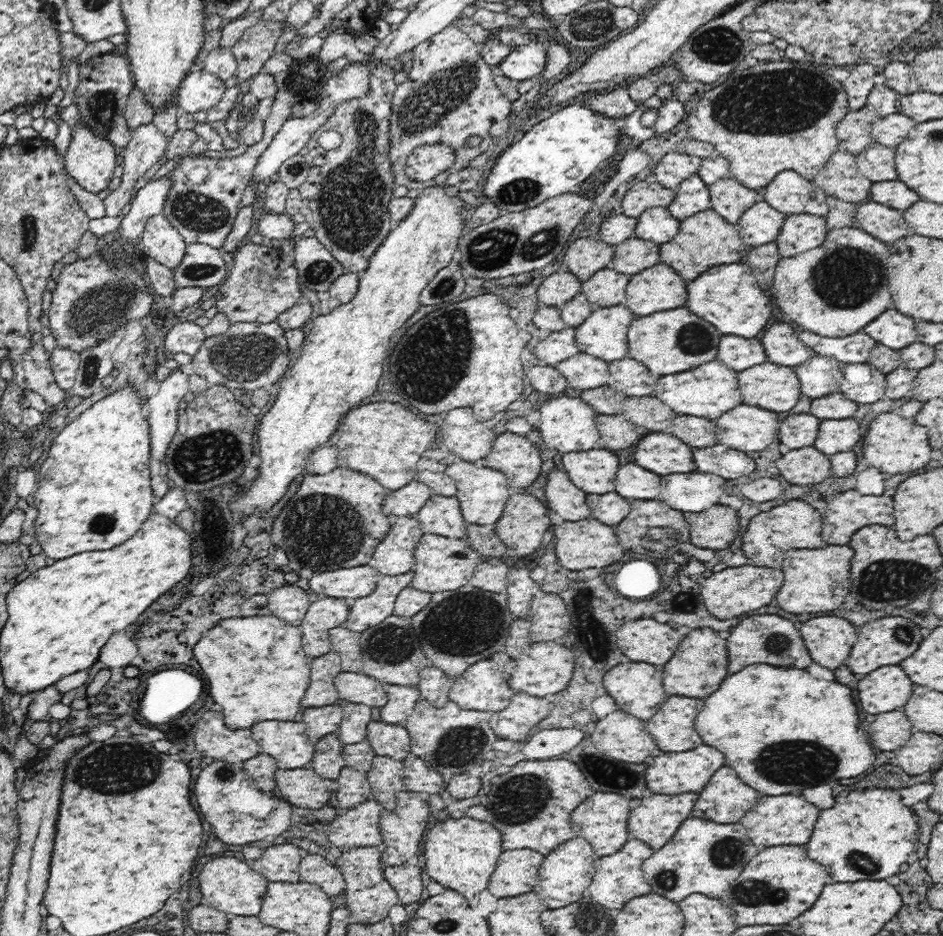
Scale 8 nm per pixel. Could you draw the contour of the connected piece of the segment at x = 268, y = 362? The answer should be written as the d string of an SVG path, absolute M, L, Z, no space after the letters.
M277 321L268 324L239 322L230 325L224 334L204 339L187 369L203 376L210 385L224 385L229 389L242 388L248 392L258 388L268 389L285 375L290 364L292 355L285 333Z

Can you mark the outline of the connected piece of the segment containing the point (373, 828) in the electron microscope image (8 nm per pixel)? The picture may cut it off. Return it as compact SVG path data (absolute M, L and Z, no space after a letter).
M374 798L347 809L326 826L329 841L344 849L379 847L383 841L379 829L381 811L380 803Z

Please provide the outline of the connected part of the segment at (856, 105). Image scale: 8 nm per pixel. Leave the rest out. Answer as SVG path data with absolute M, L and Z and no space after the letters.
M870 63L856 65L849 71L849 76L843 85L850 111L858 110L867 104L867 96L875 85L874 76L877 72L878 70Z

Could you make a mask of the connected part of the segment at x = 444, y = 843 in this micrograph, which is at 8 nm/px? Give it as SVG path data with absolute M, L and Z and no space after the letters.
M465 815L464 818L458 818L458 820L454 820L452 817L449 818L450 820L446 820L446 822L436 824L436 826L434 826L432 830L428 830L426 836L424 836L426 870L428 870L430 878L434 878L436 882L440 882L440 884L446 886L446 888L452 888L452 890L460 892L464 898L468 898L470 906L476 906L478 900L474 900L474 898L476 898L482 890L486 890L488 880L490 880L490 874L494 872L496 860L498 860L498 856L500 856L500 852L502 852L502 848L500 848L500 844L502 844L500 836L502 836L502 834L500 834L494 826L490 826L488 822L474 820L474 818L470 818L468 815Z

